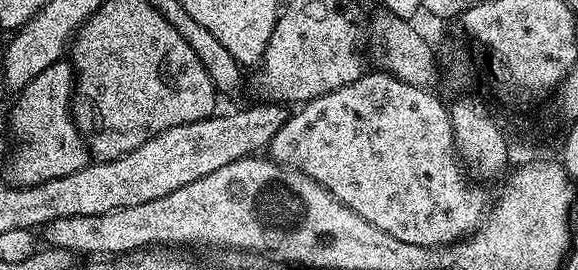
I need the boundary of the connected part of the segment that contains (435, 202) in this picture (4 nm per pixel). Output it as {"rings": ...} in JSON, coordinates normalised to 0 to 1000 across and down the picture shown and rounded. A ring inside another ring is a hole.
{"rings":[[[631,267],[630,281],[621,285],[611,315],[585,322],[585,337],[571,337],[550,367],[524,378],[514,400],[519,407],[514,419],[510,407],[500,430],[498,448],[488,456],[488,485],[481,485],[481,500],[474,500],[467,541],[469,593],[479,596],[484,611],[493,611],[498,626],[514,626],[522,648],[543,663],[557,693],[564,693],[564,707],[571,707],[571,722],[578,722],[578,737],[599,752],[599,767],[606,767],[606,781],[619,781],[619,796],[626,796],[626,811],[633,811],[633,826],[647,826],[647,841],[654,841],[654,856],[668,856],[668,870],[682,870],[682,885],[696,885],[696,900],[723,900],[730,915],[744,915],[746,907],[780,907],[782,896],[808,878],[837,811],[841,785],[837,700],[830,689],[836,681],[818,678],[813,667],[796,578],[789,567],[782,422],[777,393],[773,385],[766,389],[753,359],[751,348],[754,344],[742,337],[739,326],[704,315],[702,304],[690,300],[673,267],[645,267]]]}

